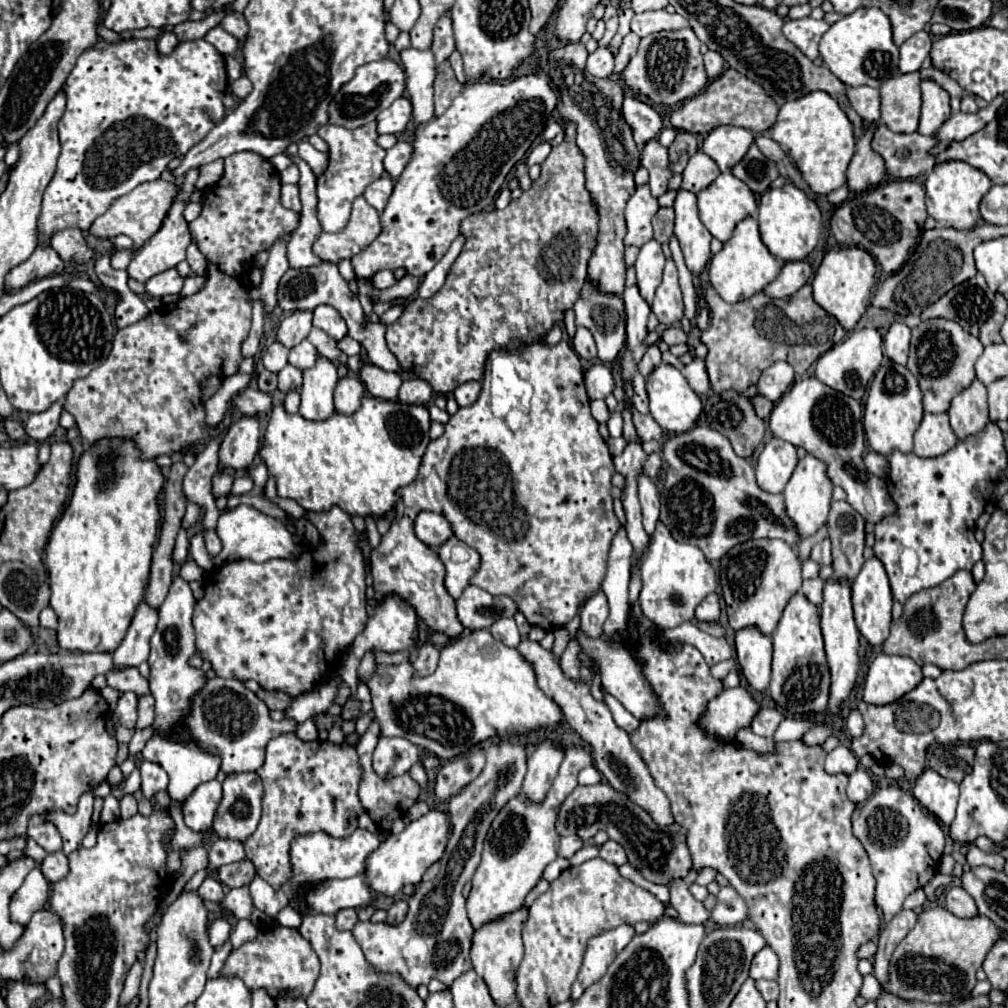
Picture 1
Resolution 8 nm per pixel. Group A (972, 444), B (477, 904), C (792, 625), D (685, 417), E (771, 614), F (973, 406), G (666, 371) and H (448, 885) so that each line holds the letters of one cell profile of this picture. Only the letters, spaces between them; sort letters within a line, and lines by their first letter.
A
B
C
D G
E
F
H

